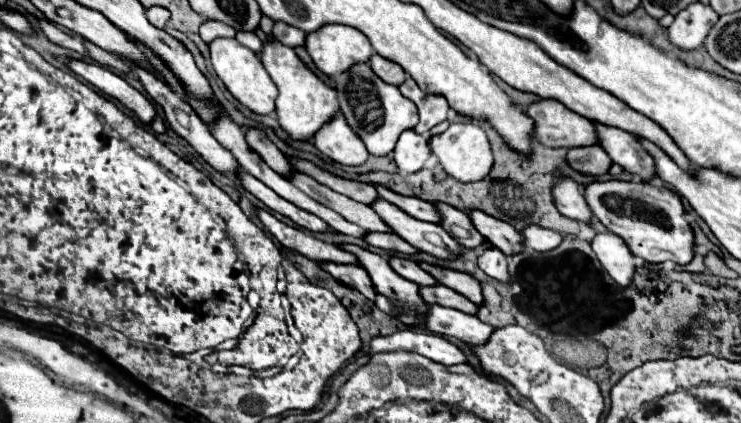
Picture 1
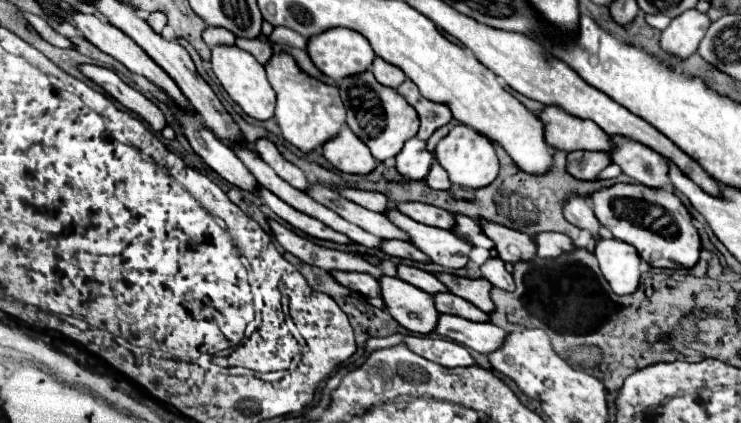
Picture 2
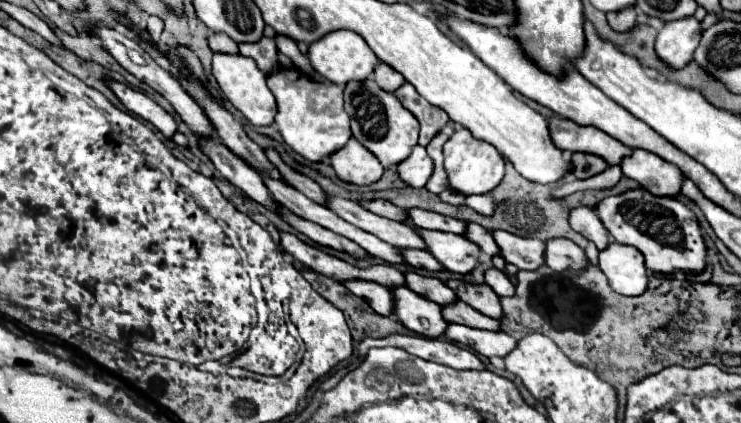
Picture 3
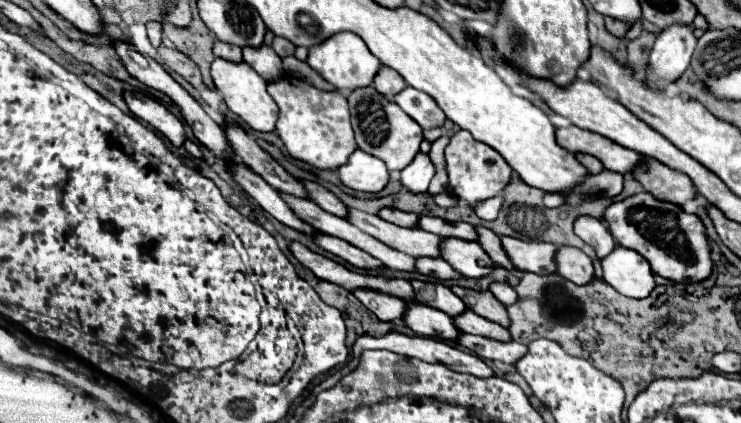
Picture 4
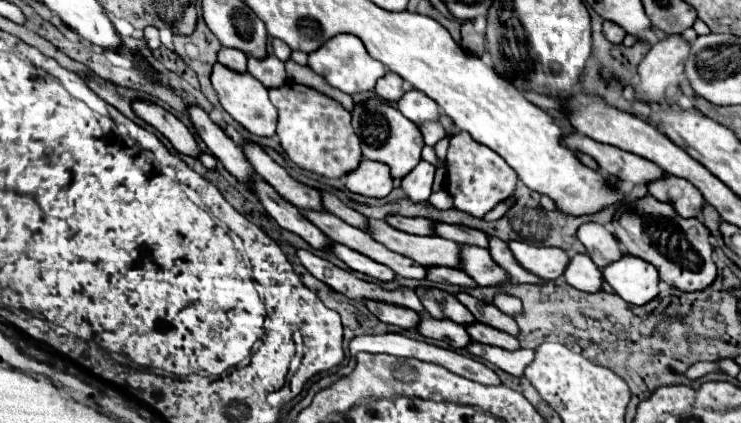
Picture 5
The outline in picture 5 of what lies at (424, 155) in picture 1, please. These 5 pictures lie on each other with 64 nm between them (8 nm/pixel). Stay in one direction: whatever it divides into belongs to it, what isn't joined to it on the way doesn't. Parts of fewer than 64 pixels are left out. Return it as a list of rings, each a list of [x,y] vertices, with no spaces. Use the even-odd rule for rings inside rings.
[[[420,162],[408,176],[402,178],[402,190],[414,204],[428,202],[432,194],[432,182],[434,182],[434,168],[428,162]]]

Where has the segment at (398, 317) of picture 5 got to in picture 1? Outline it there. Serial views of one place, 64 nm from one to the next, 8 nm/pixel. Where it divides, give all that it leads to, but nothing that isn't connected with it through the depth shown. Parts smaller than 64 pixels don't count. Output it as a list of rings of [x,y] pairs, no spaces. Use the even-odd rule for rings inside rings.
[[[320,264],[328,274],[332,274],[338,282],[356,288],[358,292],[362,292],[368,300],[376,300],[376,288],[368,276],[368,272],[362,266],[344,266],[344,264]]]

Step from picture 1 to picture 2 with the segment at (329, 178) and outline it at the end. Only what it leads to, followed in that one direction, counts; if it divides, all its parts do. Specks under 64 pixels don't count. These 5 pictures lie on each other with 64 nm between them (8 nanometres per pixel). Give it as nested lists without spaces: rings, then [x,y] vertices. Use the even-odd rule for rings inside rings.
[[[344,188],[344,190],[338,190],[338,192],[342,196],[346,196],[348,200],[352,200],[352,202],[356,202],[356,204],[360,204],[360,206],[372,210],[372,212],[384,214],[390,208],[388,198],[380,192],[364,192],[364,190],[354,190],[354,188]]]

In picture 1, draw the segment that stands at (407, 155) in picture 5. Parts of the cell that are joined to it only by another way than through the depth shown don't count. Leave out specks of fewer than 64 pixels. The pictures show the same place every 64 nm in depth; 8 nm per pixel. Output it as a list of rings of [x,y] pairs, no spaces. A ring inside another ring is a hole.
[[[356,64],[348,72],[336,76],[336,92],[348,126],[360,136],[372,156],[388,156],[400,138],[400,132],[416,126],[416,104],[404,98],[396,86],[382,82],[368,64]]]

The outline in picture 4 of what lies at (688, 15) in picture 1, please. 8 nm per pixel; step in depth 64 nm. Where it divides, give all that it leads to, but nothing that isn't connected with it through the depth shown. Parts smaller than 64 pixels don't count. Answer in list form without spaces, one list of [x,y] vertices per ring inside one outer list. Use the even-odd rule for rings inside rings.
[[[672,26],[656,36],[654,48],[646,64],[646,84],[654,90],[664,90],[666,84],[676,82],[690,66],[696,36],[690,26]]]

